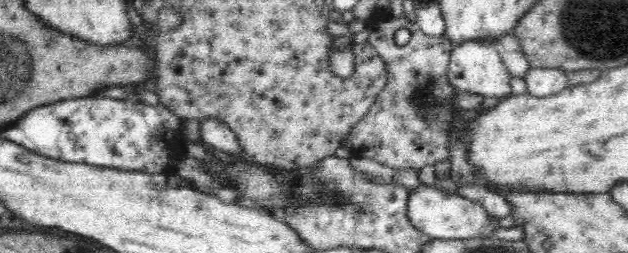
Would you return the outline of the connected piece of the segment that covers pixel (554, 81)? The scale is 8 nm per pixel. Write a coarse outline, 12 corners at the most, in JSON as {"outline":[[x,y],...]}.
{"outline":[[530,68],[527,92],[551,96],[570,88],[567,72]]}

